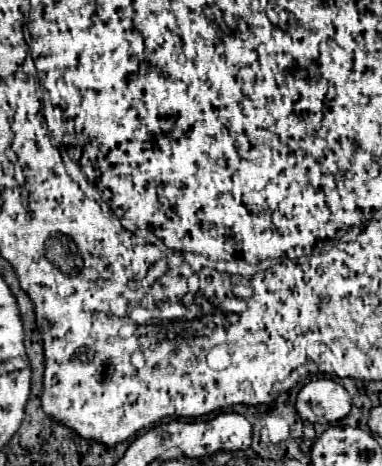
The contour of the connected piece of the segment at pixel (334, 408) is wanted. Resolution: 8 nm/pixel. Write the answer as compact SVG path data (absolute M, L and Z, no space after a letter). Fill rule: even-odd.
M332 379L310 381L296 399L298 415L310 423L336 423L344 419L350 409L352 399L348 391Z

